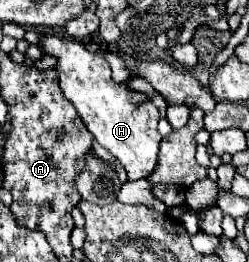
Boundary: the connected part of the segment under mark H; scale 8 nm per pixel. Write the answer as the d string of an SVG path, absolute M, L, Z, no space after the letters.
M41 36L41 46L45 52L59 58L55 70L59 72L57 82L63 88L65 98L77 108L87 130L93 138L105 146L125 168L127 180L139 180L153 174L157 168L157 148L161 144L161 134L157 132L159 110L149 100L137 108L129 102L129 92L135 92L129 86L129 80L115 82L111 76L111 66L103 56L97 56L79 40L67 40L61 36Z

